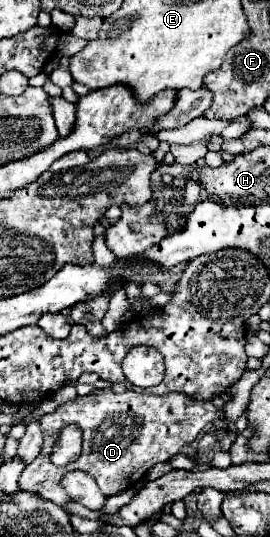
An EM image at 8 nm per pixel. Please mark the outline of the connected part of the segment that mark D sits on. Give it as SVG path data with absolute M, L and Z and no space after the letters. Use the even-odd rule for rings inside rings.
M105 387L91 395L77 397L41 419L45 443L37 459L23 469L19 487L25 491L35 491L57 505L67 505L69 495L59 483L67 473L75 469L89 473L97 481L103 495L111 497L137 483L155 463L169 461L173 455L181 453L181 449L193 443L209 423L215 427L221 425L223 413L215 409L213 403L195 403L193 399L183 399L183 395L147 395L129 389L125 393L115 393L113 389ZM71 423L83 431L83 451L75 463L57 467L49 461L53 443L57 441L59 431Z

